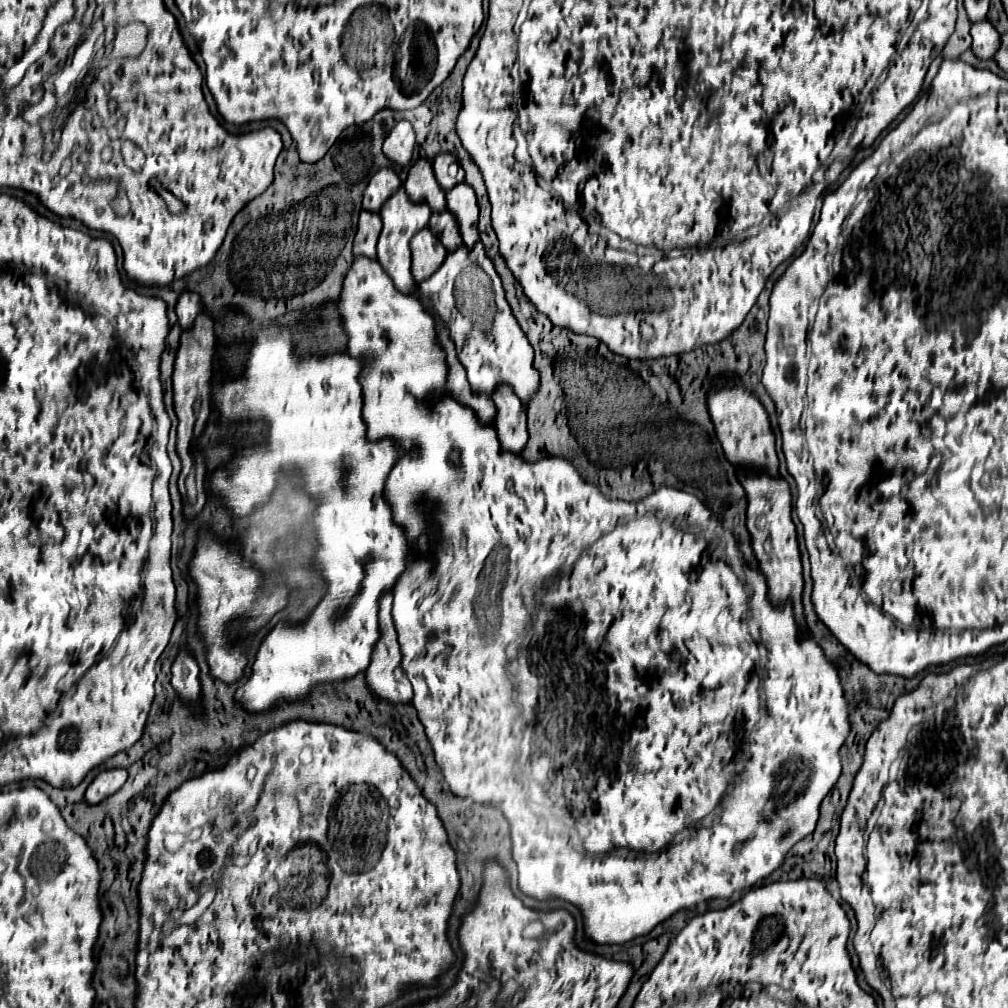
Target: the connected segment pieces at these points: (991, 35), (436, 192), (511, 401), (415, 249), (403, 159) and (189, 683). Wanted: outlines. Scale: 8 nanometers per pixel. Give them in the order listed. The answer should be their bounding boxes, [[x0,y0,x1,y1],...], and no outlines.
[[971,19,999,59],[405,159,445,211],[493,385,529,453],[411,227,447,283],[383,121,415,165],[173,653,199,701]]

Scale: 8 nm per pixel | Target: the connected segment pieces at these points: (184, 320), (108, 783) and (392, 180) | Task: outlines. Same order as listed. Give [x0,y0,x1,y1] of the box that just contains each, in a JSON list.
[[175,291,203,329],[85,769,127,803],[363,169,401,213]]

